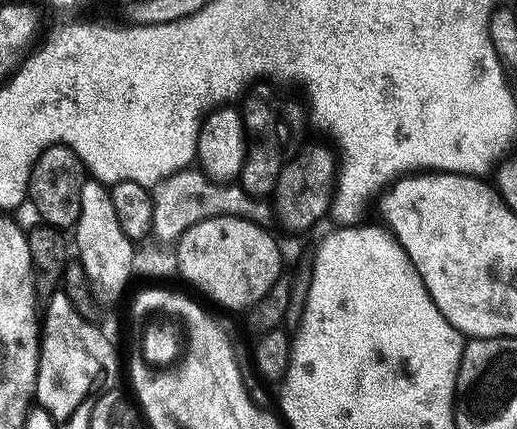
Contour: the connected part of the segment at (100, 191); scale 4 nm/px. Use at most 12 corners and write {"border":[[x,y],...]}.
{"border":[[83,181],[73,227],[81,273],[118,294],[134,273],[135,243],[109,189]]}

